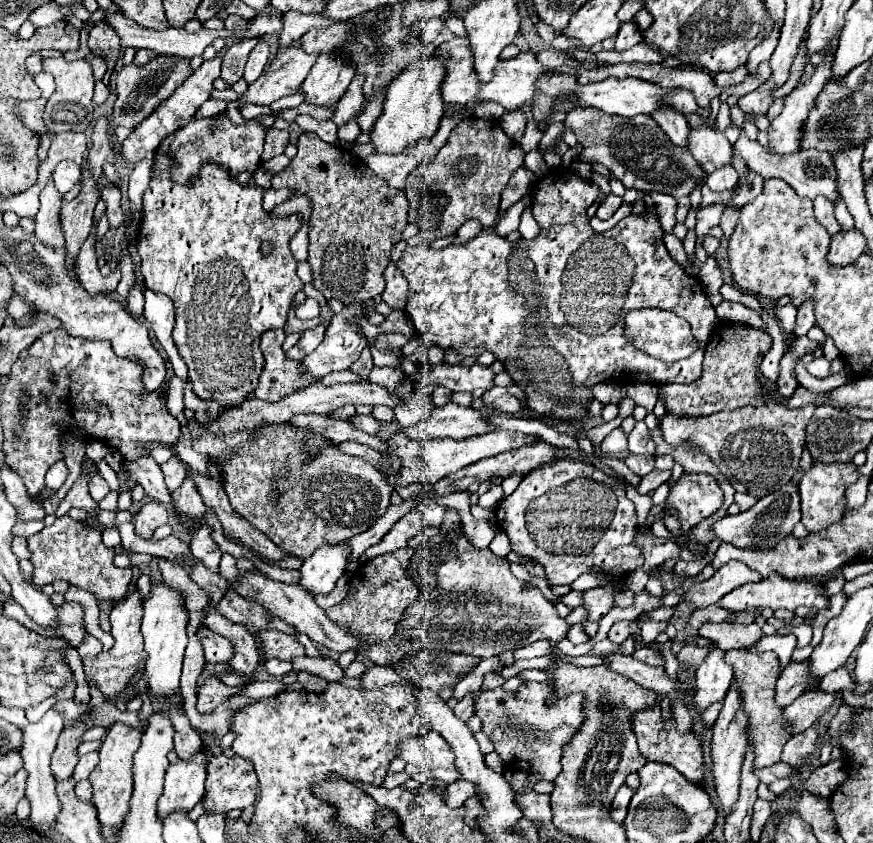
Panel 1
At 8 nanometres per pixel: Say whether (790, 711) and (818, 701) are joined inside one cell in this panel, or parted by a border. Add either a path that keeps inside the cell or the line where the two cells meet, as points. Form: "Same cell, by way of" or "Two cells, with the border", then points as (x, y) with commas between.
Same cell, by way of (805, 711)

